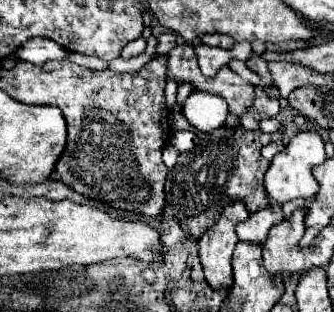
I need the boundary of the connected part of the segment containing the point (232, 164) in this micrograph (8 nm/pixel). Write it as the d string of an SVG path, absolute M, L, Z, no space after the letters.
M227 124L209 134L195 128L191 130L199 136L199 144L189 152L179 154L177 164L167 174L165 196L173 216L187 226L191 236L199 238L219 220L225 204L243 200L249 212L257 212L269 204L267 192L263 188L263 176L271 162L265 158L261 162L261 148L283 138L283 124L281 132L273 134L265 134L261 130L245 130L243 126L233 128Z

